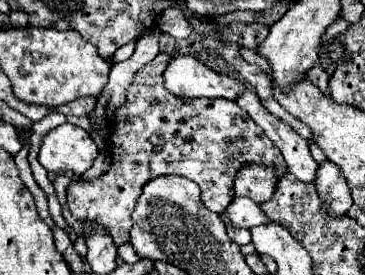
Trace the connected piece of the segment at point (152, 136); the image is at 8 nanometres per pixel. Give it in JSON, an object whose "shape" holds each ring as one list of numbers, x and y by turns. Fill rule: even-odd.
{"shape":[[158,52,154,60,146,64,134,76,132,86,126,92,126,102,114,110,114,120,110,122,110,138,108,138,108,150,112,156,112,166,106,174,102,174,96,180,88,182,70,182,66,188,66,202,76,220,82,222,82,236,86,236,86,222,96,224,98,228,104,228,116,246,122,246,130,242,130,228,132,228,132,210,136,206,136,200,142,194,142,186,158,176,184,176,192,182,196,182,202,190,200,200,202,204,216,214,222,214,224,208,232,202,232,184,236,178,236,172,246,164,260,164,266,168,274,168,276,176,282,178,288,170,284,164,284,158,280,152,276,152,276,146,264,132,248,120,248,112,244,112,236,102,225,98,193,98,180,100,172,96,164,88,164,70,170,64,170,56,166,52]]}

